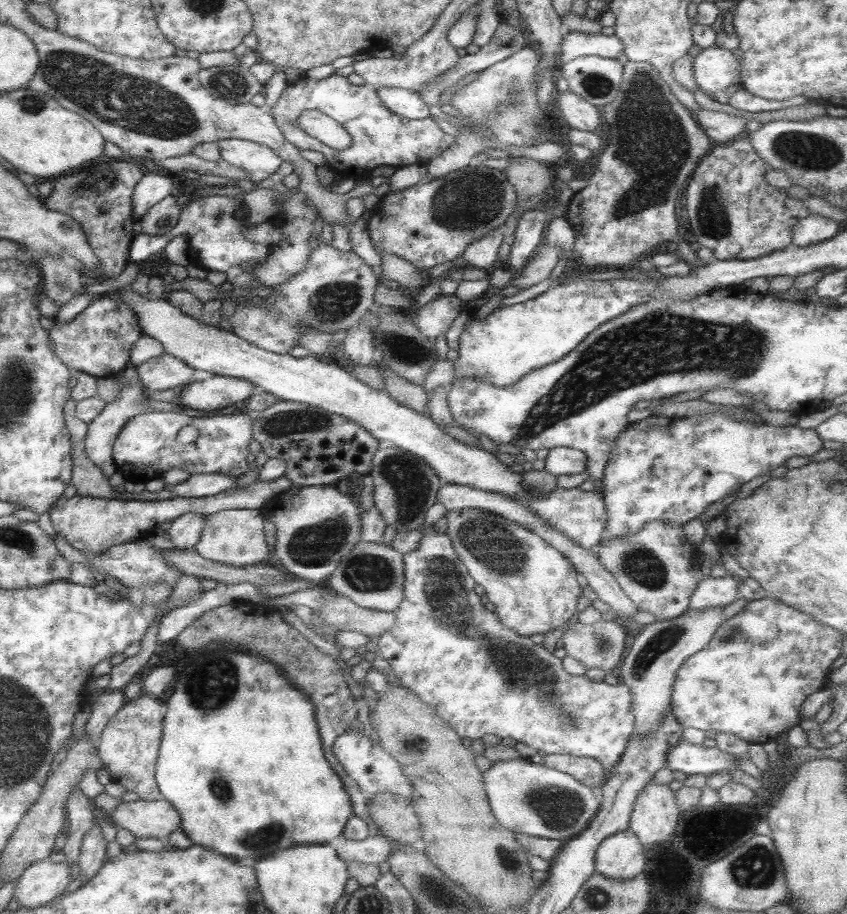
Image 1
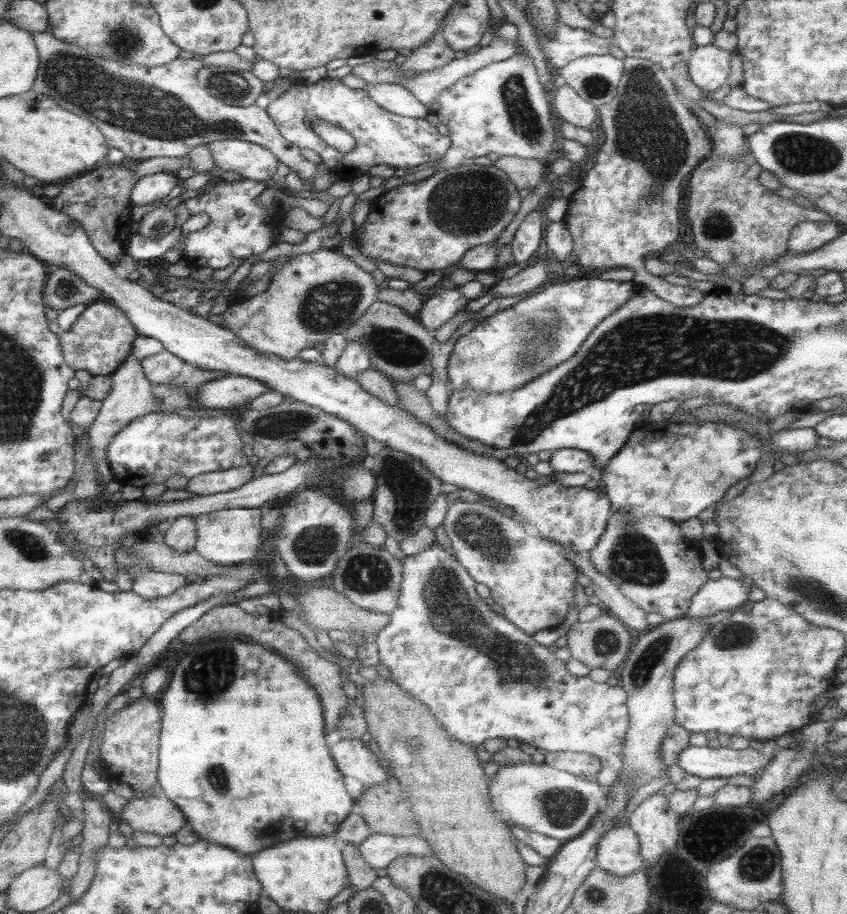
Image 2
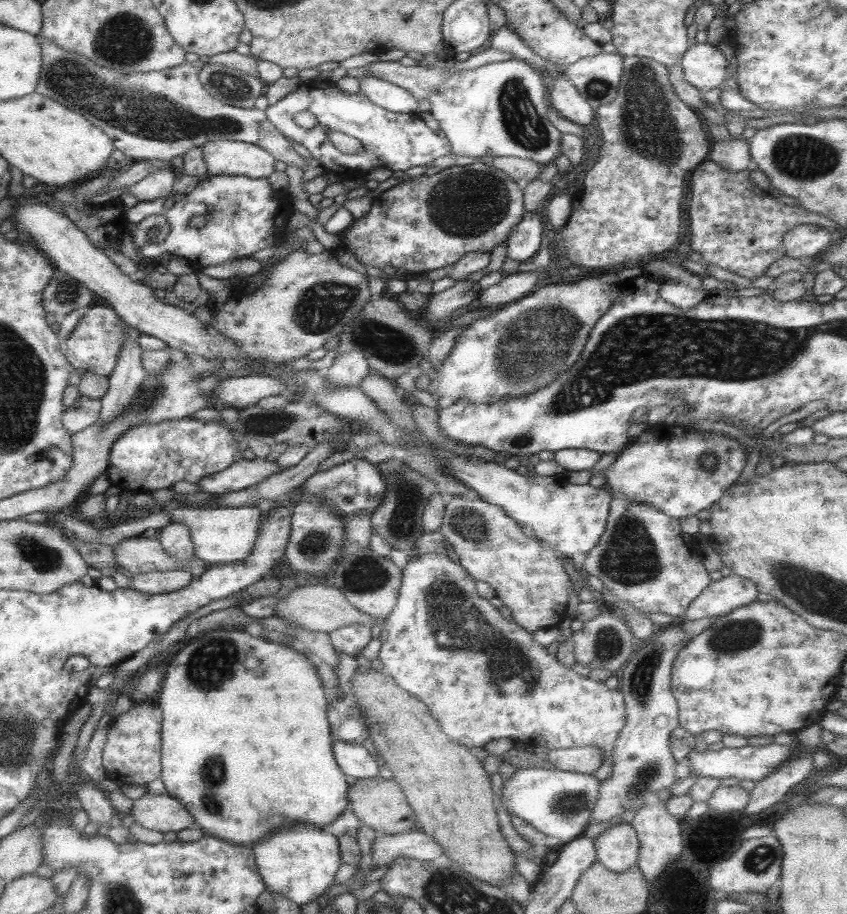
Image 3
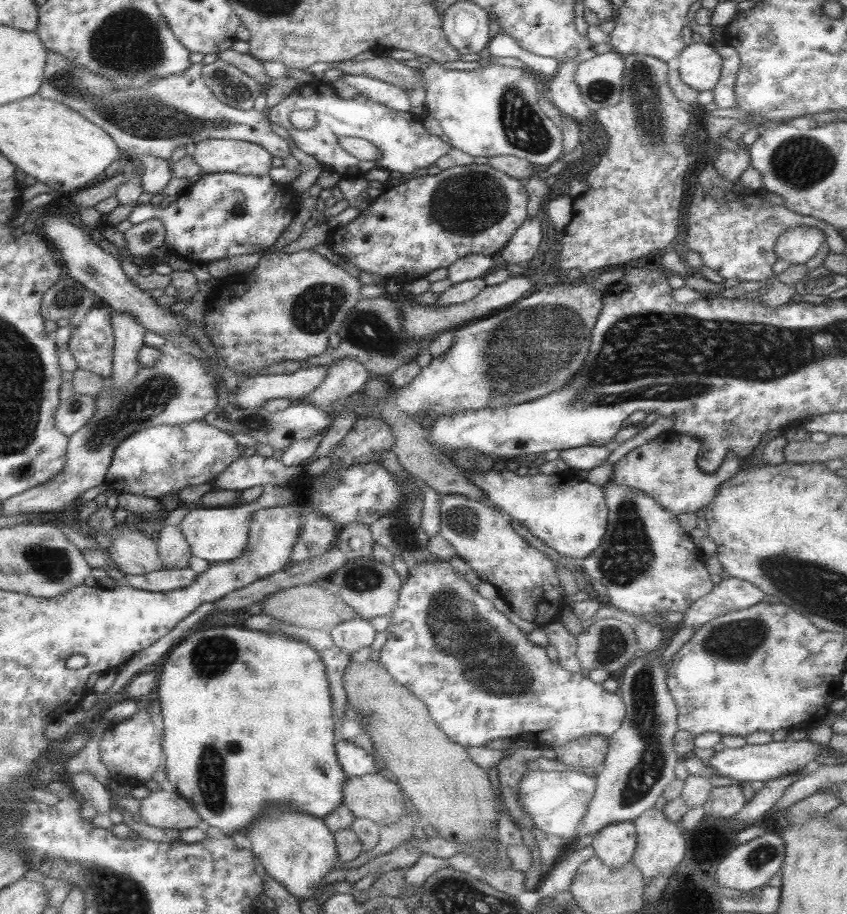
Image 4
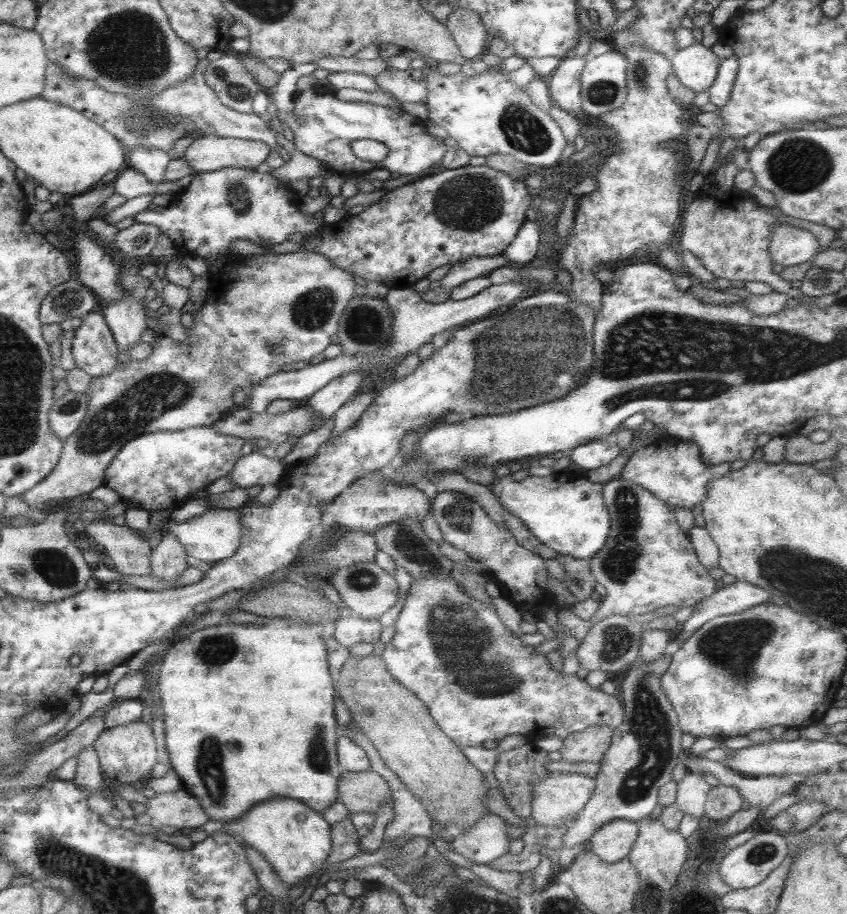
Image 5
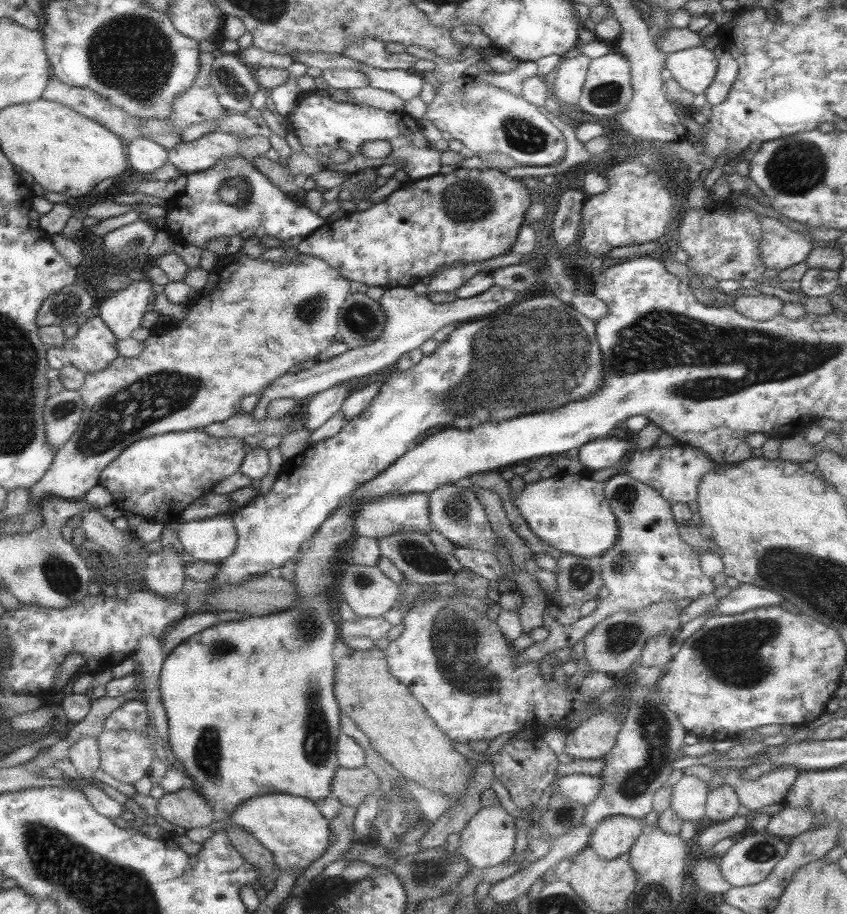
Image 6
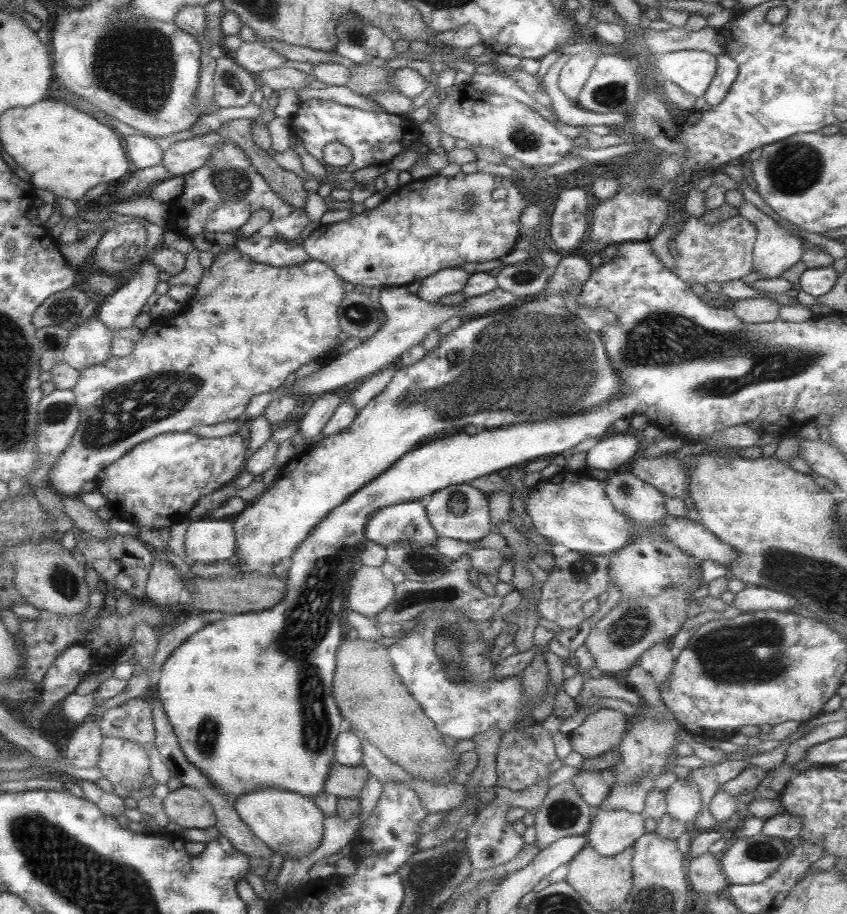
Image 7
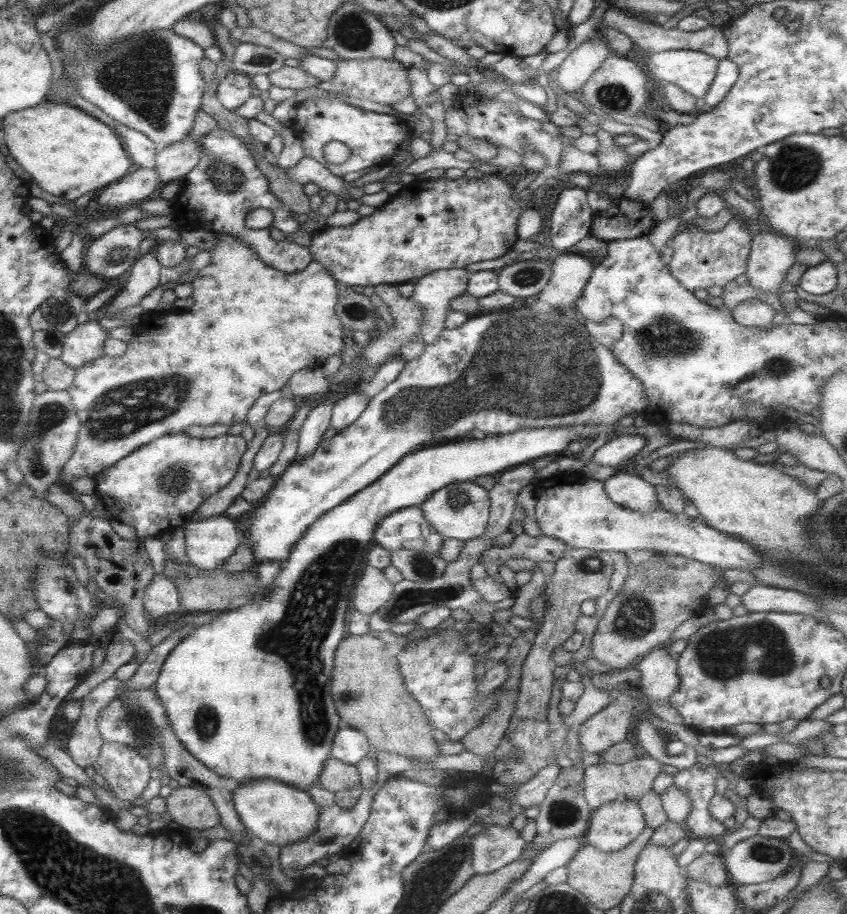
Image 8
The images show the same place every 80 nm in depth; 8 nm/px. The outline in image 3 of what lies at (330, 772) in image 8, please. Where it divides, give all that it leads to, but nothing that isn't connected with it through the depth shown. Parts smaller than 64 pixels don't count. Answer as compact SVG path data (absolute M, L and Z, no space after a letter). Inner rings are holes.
M375 776L355 781L352 785L348 785L346 795L347 809L353 812L359 823L373 830L381 831L383 834L395 834L412 830L415 820L413 812L409 809L399 785L395 784L391 778L384 779Z

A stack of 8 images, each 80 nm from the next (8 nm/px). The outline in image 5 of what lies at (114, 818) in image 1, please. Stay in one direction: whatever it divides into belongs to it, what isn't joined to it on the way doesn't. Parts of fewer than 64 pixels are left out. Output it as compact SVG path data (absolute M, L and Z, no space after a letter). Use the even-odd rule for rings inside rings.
M183 788L175 792L156 794L153 798L147 799L143 814L149 816L156 826L197 829L209 820L199 808L199 802L189 795Z

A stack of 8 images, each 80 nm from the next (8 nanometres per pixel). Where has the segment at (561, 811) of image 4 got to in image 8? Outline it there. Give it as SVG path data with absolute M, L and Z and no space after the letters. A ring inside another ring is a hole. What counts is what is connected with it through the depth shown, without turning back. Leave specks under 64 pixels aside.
M647 756L625 761L623 764L595 764L586 766L582 771L582 787L584 788L584 800L591 810L598 808L607 802L624 798L641 798L647 791L652 790L653 779L660 773L661 764Z

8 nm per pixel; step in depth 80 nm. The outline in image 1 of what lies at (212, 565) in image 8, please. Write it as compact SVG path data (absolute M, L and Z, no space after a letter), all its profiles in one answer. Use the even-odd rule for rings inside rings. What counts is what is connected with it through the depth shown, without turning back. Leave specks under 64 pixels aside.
M231 509L204 516L199 540L194 544L194 550L199 556L214 563L234 567L266 564L270 561L269 550L263 539L263 514L260 509Z

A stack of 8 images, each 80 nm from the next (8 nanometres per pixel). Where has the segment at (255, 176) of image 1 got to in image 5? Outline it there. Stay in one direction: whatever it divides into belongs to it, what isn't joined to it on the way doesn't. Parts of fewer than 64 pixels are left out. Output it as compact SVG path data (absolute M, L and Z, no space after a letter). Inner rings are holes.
M205 135L195 137L180 154L193 173L208 173L220 168L263 169L269 145L261 141Z

